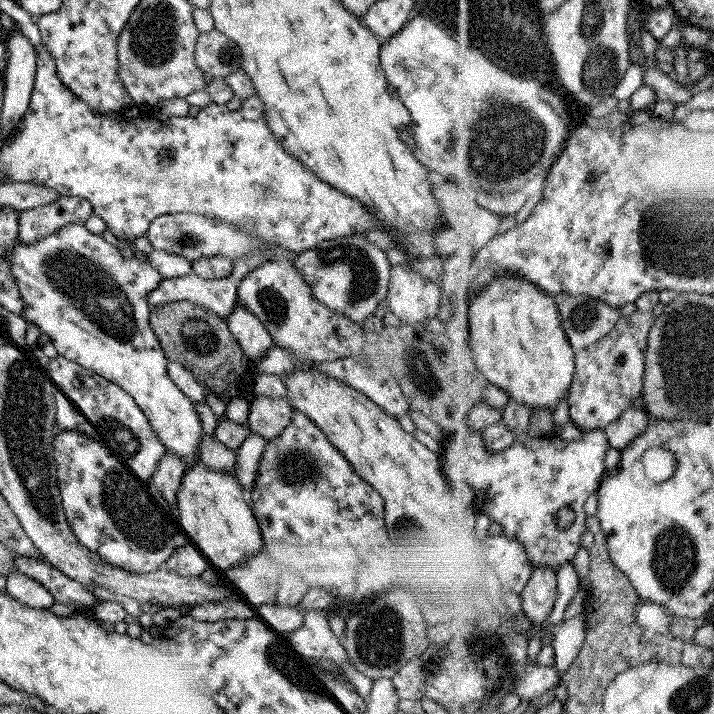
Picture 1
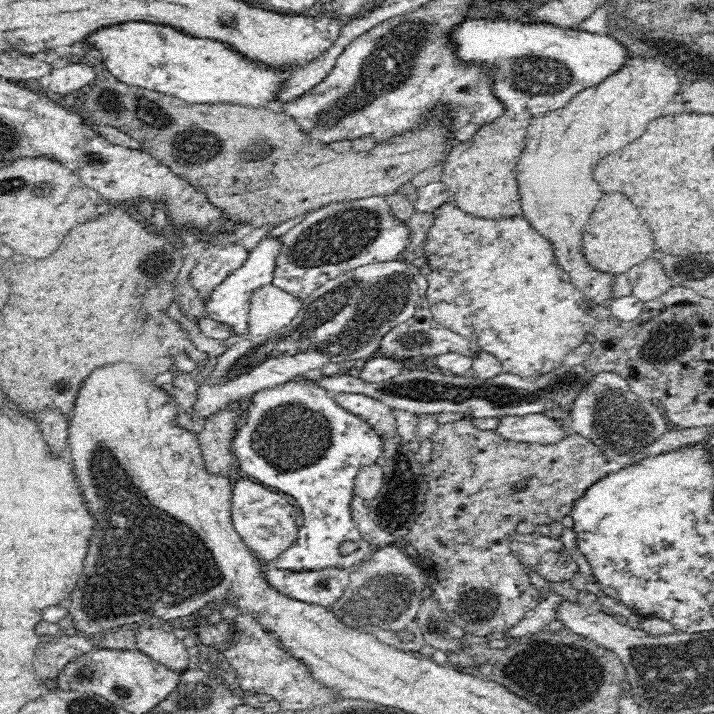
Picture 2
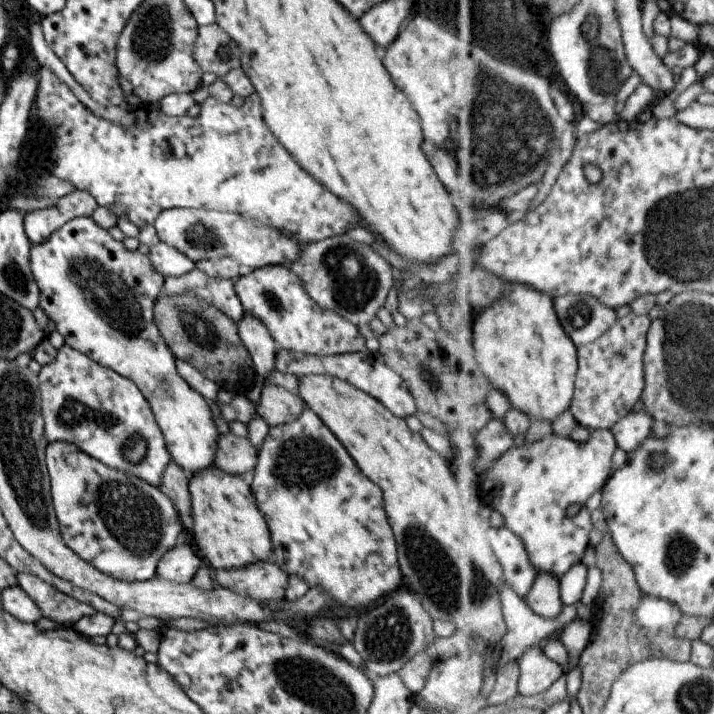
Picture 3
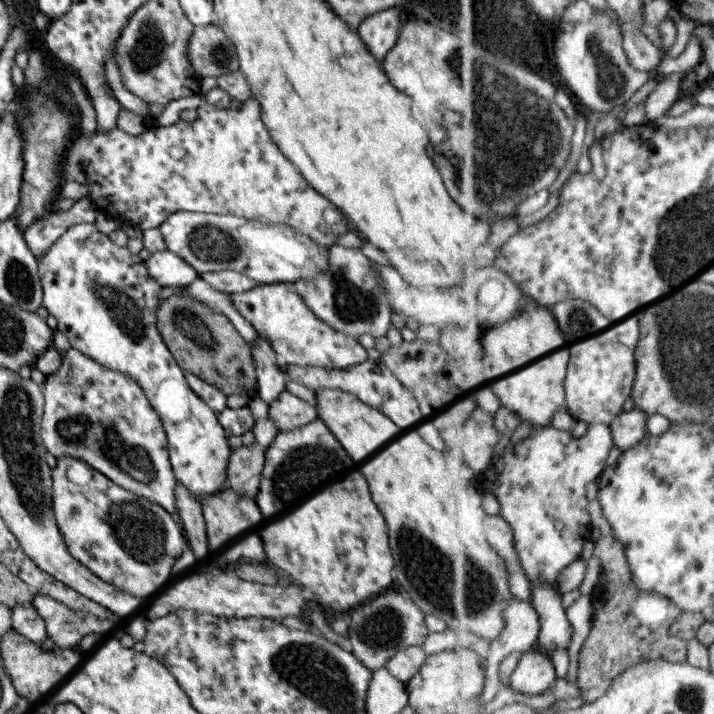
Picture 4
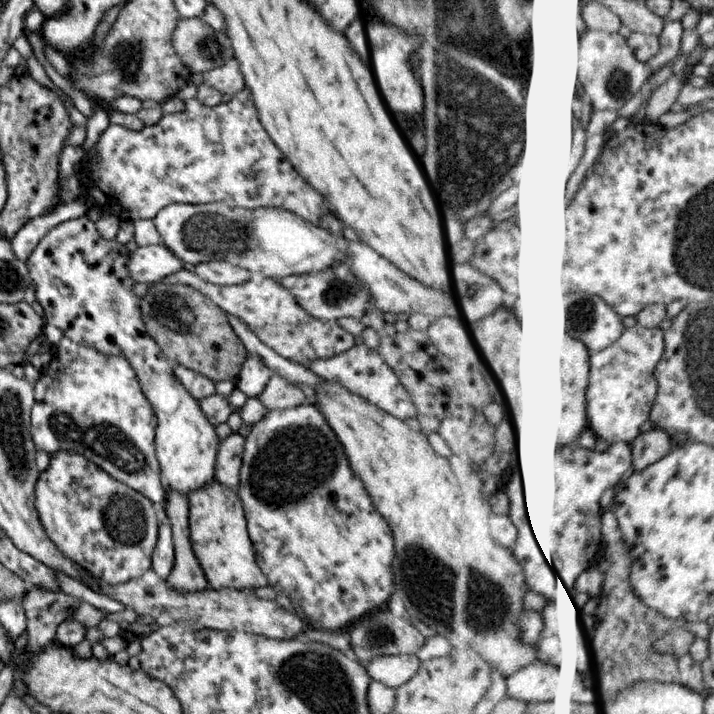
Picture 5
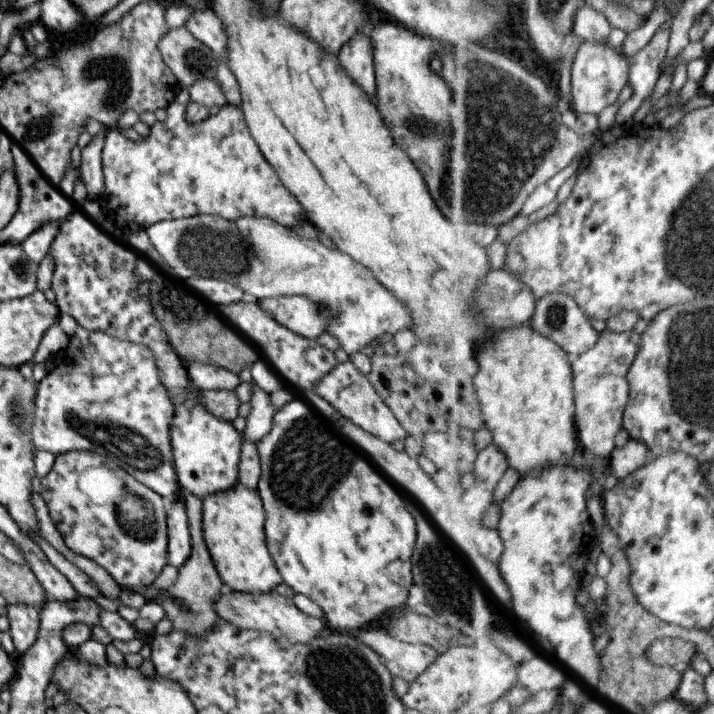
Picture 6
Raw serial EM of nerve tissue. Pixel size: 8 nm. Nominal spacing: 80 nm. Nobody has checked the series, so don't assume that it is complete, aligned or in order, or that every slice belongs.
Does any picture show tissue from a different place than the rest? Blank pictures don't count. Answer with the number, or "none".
2

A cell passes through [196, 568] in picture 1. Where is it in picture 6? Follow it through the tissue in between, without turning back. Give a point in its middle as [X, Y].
[178, 536]

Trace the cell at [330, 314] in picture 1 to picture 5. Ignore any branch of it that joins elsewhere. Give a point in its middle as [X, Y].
[267, 308]

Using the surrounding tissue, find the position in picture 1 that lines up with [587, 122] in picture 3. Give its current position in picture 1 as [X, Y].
[586, 123]

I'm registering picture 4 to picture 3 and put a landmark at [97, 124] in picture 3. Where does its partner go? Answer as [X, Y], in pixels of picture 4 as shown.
[100, 128]

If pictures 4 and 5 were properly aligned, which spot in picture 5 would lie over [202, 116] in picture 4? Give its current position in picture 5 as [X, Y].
[196, 109]

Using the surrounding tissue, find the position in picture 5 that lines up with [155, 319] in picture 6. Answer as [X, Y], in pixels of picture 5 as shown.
[140, 328]

